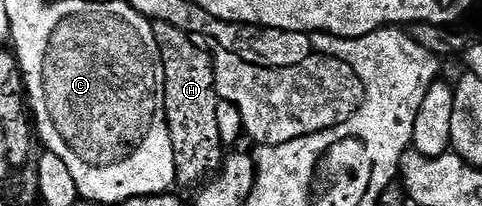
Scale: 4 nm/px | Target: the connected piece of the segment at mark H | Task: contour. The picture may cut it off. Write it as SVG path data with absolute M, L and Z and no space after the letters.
M154 21L152 30L164 64L164 110L174 147L176 180L181 186L196 187L209 176L208 169L219 170L226 156L215 114L218 98L212 74L212 55L207 48L199 49L196 46L199 44L189 34L170 23Z

